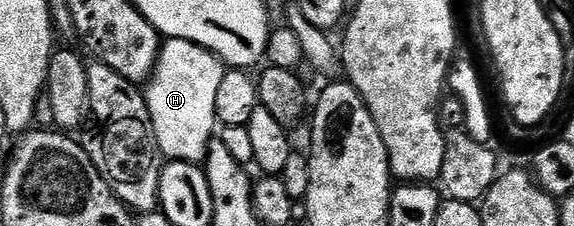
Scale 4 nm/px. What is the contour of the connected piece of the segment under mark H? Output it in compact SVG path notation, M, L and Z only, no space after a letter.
M169 39L162 44L153 73L143 89L162 158L204 162L209 142L215 137L213 128L219 125L215 98L226 72L223 62L201 45L183 39Z

